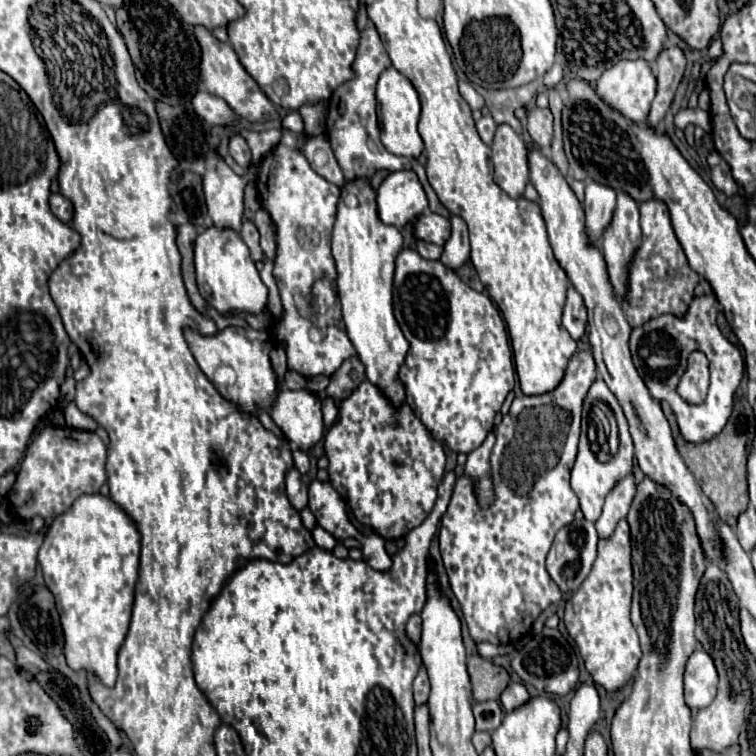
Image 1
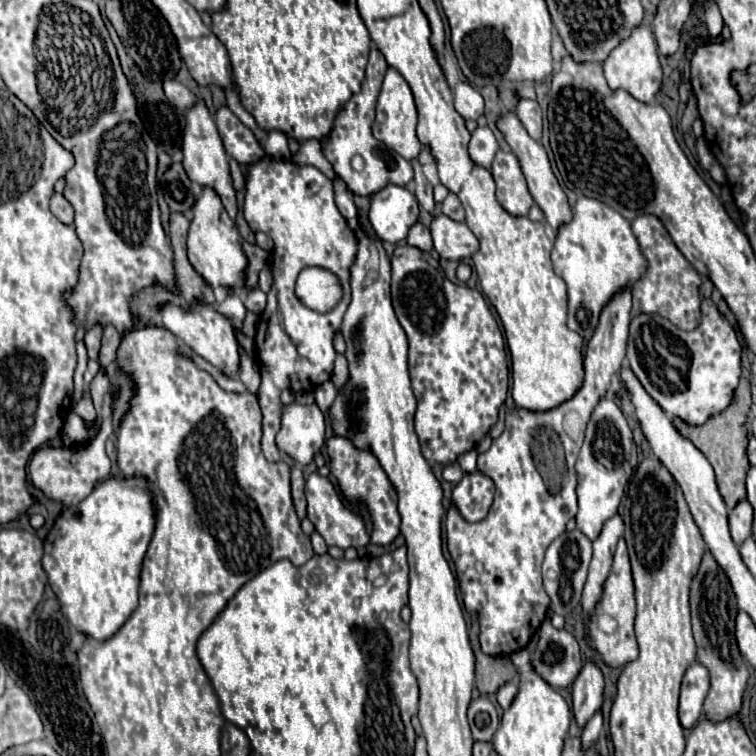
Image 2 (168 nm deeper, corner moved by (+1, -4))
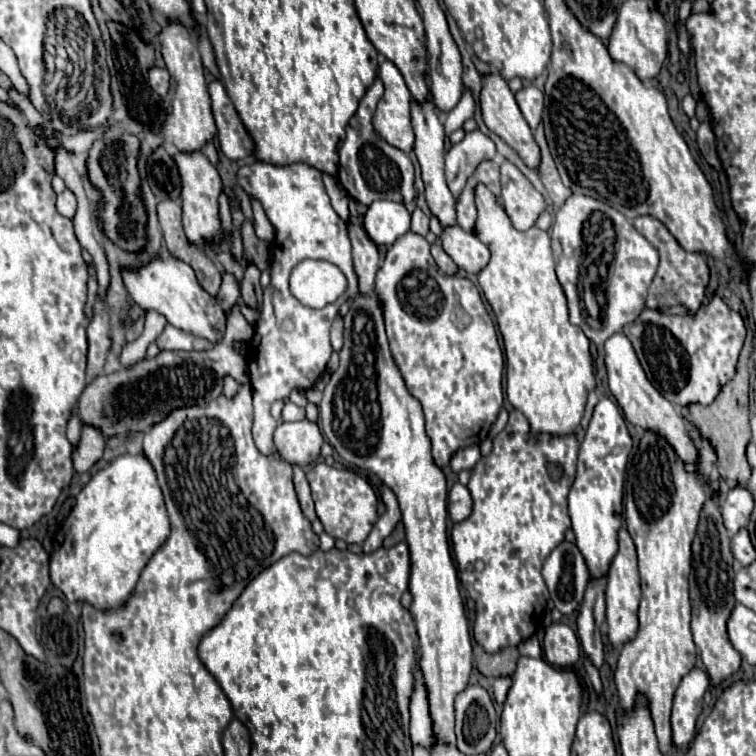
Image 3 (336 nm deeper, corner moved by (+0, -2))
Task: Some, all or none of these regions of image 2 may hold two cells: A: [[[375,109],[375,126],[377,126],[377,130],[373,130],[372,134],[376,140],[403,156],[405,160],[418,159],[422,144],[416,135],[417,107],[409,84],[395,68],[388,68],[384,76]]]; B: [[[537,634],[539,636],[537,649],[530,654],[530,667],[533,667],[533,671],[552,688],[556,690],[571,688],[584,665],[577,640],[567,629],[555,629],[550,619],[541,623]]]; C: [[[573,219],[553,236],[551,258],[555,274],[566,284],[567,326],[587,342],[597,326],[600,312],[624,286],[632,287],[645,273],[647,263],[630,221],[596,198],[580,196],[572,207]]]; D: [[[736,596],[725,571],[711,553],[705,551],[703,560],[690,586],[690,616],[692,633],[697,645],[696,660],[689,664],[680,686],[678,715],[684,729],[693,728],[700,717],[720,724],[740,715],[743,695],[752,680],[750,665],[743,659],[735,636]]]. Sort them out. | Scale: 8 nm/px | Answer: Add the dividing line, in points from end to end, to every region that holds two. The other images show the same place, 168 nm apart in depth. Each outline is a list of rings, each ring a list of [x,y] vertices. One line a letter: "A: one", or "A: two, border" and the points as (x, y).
A: one
B: one
C: one
D: two, border (696, 659), (704, 666), (709, 675), (709, 688), (701, 706), (702, 716)

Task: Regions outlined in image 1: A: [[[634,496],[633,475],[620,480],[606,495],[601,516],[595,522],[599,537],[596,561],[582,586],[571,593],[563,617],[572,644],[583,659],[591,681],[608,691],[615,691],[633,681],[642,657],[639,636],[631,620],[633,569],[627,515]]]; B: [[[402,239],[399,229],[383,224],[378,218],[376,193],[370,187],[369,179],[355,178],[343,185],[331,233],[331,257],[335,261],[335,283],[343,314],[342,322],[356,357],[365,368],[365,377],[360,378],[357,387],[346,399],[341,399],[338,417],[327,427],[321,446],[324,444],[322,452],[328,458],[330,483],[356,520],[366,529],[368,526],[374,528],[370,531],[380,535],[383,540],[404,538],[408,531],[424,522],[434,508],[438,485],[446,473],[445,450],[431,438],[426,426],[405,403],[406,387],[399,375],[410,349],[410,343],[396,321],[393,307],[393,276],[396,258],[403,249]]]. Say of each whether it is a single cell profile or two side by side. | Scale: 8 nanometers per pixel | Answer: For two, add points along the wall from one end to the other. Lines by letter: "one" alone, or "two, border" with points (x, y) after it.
A: two, border (626, 519), (622, 518), (606, 539), (599, 539)
B: two, border (364, 378), (367, 378), (395, 407), (397, 408), (405, 403)

